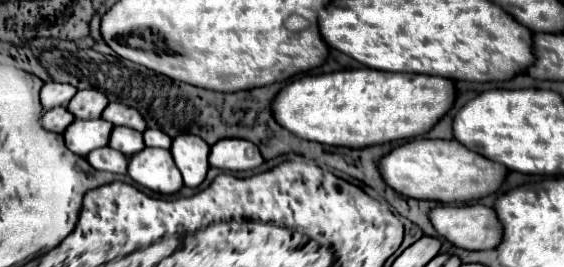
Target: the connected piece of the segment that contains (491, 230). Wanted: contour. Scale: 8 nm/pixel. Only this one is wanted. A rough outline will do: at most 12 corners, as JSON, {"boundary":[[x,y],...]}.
{"boundary":[[439,206],[439,236],[465,250],[495,250],[503,228],[493,208]]}

